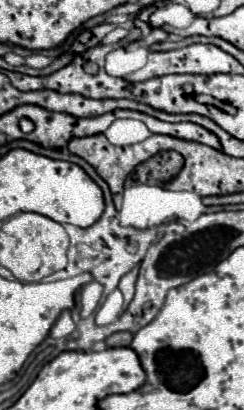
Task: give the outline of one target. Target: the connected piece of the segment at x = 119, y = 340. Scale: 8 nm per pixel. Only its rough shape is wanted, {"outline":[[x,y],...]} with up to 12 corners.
{"outline":[[116,332],[106,338],[108,346],[130,346],[132,332]]}

